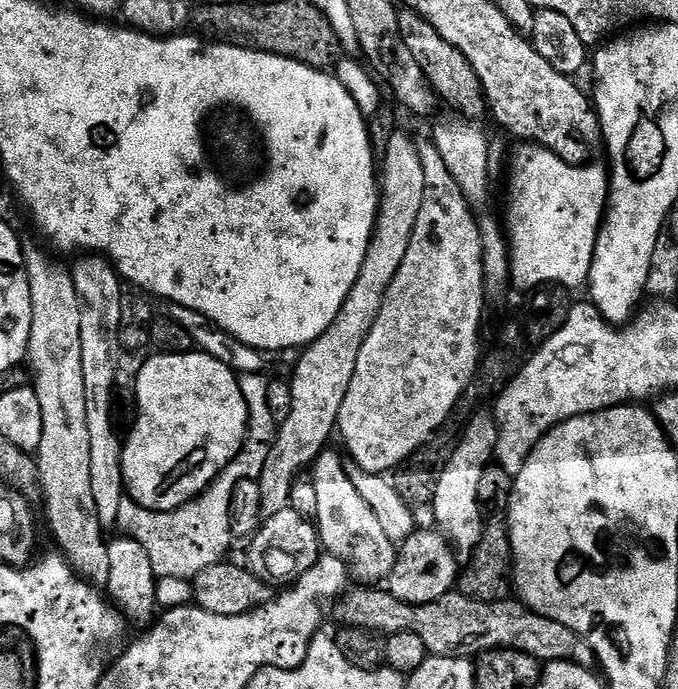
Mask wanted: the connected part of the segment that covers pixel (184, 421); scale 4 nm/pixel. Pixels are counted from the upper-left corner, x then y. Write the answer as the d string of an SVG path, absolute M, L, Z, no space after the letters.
M199 350L152 354L136 376L136 422L123 441L127 495L152 512L169 512L195 500L240 452L248 435L248 407L237 373Z

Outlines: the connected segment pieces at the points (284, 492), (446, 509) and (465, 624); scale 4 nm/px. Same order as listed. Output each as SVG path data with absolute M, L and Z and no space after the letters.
M403 130L392 133L386 158L378 164L380 205L366 258L362 258L362 270L358 270L358 278L354 278L354 286L350 286L350 294L346 294L338 318L334 318L320 337L299 353L300 361L290 375L290 418L275 429L270 454L266 454L266 466L262 466L258 481L262 494L261 517L267 518L278 514L278 510L289 508L294 482L329 447L328 439L337 431L336 419L342 410L342 398L346 398L346 390L350 390L350 378L354 378L358 350L362 350L362 342L377 317L384 294L394 280L394 274L398 274L406 250L410 250L418 210L422 210L426 174L422 171L422 158L418 158L416 146L417 141L411 140Z
M477 412L468 424L463 425L454 454L450 462L446 462L442 478L438 478L430 505L430 511L436 515L435 527L444 533L449 544L460 554L475 552L486 523L485 513L478 502L478 478L482 478L482 470L489 467L496 446L496 421L486 412Z
M360 586L349 591L335 605L336 616L346 628L361 628L387 638L399 632L418 634L426 642L426 650L434 656L479 657L482 652L492 652L495 648L512 648L525 652L541 662L571 660L573 664L591 669L596 664L596 655L588 643L570 626L554 622L516 598L502 602L478 602L468 596L449 594L434 602L407 604L398 602L380 586Z

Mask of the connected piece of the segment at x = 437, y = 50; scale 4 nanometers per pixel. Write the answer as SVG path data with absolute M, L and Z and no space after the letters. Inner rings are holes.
M401 7L397 16L402 42L406 42L406 50L414 54L414 62L422 66L422 74L428 80L433 93L437 97L445 96L450 103L457 104L464 112L469 112L464 113L469 117L480 118L476 116L485 115L484 92L480 88L479 78L474 74L474 66L466 62L466 54L462 54L458 46L450 46L450 42L446 42L446 38L442 38L442 34L438 34L434 26L430 26L430 22L426 22L426 18L419 16L414 9Z

